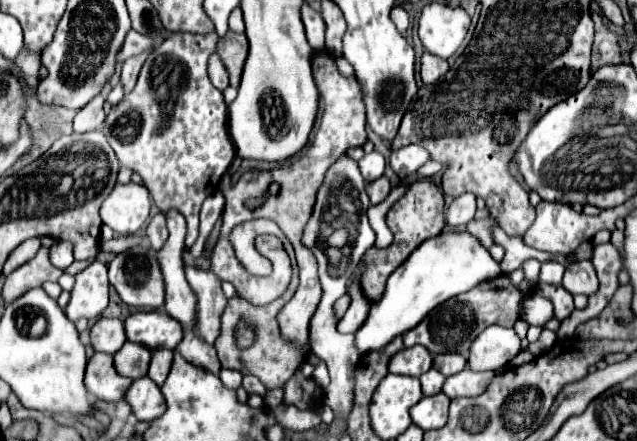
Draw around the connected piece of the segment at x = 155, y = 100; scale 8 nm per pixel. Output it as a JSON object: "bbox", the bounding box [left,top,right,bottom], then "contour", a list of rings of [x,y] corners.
{"bbox":[102,33,236,247],"contour":[[[170,33],[164,43],[160,43],[154,53],[146,59],[136,87],[124,95],[124,99],[110,109],[104,121],[102,133],[106,135],[110,147],[114,149],[120,165],[132,169],[142,177],[142,183],[148,187],[154,203],[160,209],[160,203],[170,203],[168,207],[178,209],[188,221],[186,247],[192,247],[198,239],[198,211],[202,201],[218,189],[222,175],[228,171],[236,151],[228,135],[228,105],[222,93],[208,79],[208,59],[216,53],[218,35],[192,35],[192,33]]]}

